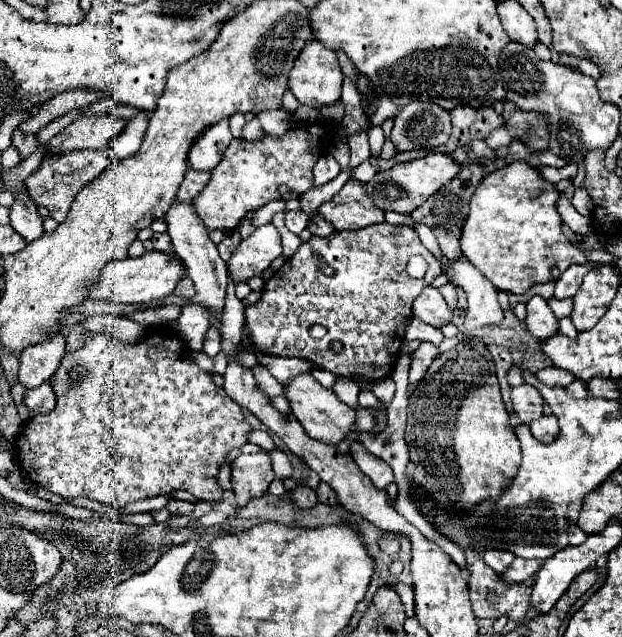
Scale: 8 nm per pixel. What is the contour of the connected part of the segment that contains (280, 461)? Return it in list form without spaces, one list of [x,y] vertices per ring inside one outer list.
[[[273,449],[273,451],[269,451],[269,457],[271,457],[271,461],[273,461],[273,469],[275,469],[275,475],[277,475],[279,479],[289,479],[289,477],[293,477],[293,465],[291,465],[289,457],[287,457],[283,451]]]

